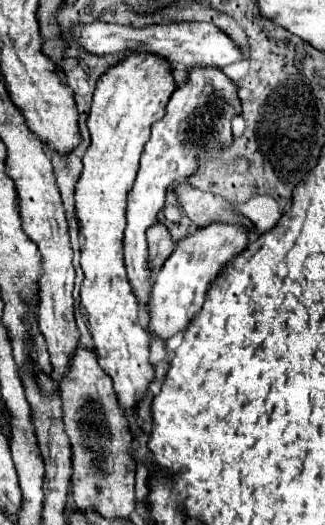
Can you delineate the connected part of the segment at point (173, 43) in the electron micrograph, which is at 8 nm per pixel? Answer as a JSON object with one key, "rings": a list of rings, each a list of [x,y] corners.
{"rings":[[[167,21],[159,25],[147,25],[143,29],[109,25],[109,23],[89,23],[89,25],[77,25],[75,37],[79,39],[81,47],[87,53],[97,53],[97,55],[109,55],[109,53],[123,55],[127,51],[147,51],[169,59],[173,65],[185,65],[185,67],[193,67],[197,63],[227,67],[231,63],[243,61],[243,49],[213,23]]]}

